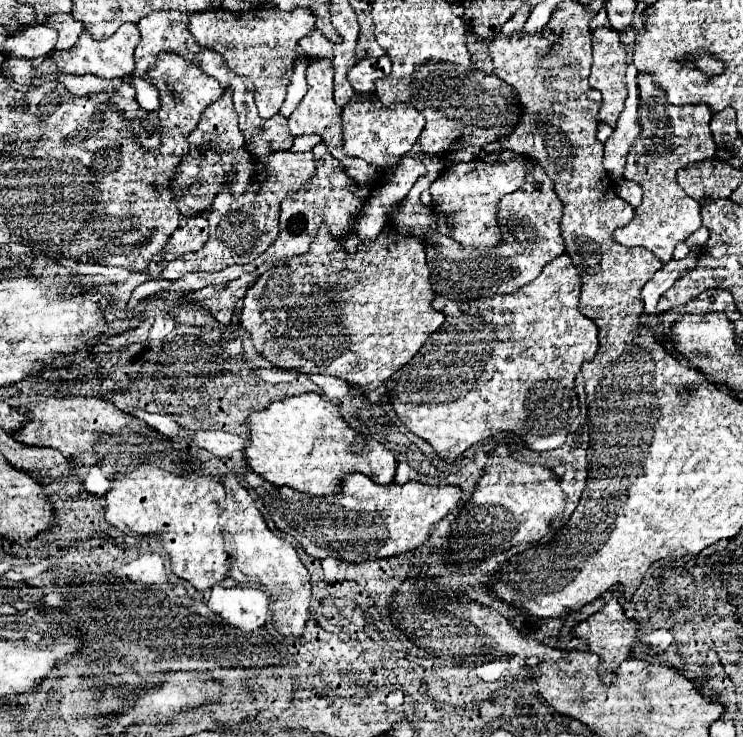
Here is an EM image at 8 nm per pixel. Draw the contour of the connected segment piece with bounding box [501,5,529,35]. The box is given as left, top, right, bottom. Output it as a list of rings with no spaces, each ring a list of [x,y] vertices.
[[[521,5],[519,11],[501,27],[501,33],[503,35],[513,35],[513,33],[521,31],[523,25],[525,25],[525,21],[527,21],[527,17],[529,17],[529,5]]]

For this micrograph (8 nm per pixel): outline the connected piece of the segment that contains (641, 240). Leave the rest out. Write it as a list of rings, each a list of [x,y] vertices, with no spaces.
[[[639,73],[639,95],[643,133],[629,149],[625,179],[643,185],[643,203],[635,209],[635,219],[625,227],[615,229],[613,237],[627,247],[647,247],[663,263],[669,263],[673,259],[675,245],[701,227],[701,205],[685,195],[675,181],[675,173],[689,163],[713,157],[715,141],[709,129],[711,109],[707,105],[669,105],[669,101],[665,101],[665,93],[657,89],[655,81],[647,73]]]

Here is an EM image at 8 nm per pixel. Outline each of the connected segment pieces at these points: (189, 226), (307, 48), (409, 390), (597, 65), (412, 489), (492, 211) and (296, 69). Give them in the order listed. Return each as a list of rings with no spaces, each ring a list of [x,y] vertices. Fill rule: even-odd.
[[[205,215],[189,217],[187,223],[181,225],[181,227],[177,227],[175,233],[165,243],[165,247],[151,259],[151,263],[149,263],[149,275],[153,279],[157,279],[169,261],[181,257],[183,253],[201,249],[205,245],[205,241],[207,241],[207,233],[209,233],[207,227],[209,225],[207,225],[207,217]]]
[[[321,31],[309,33],[305,39],[299,41],[299,47],[307,55],[309,61],[319,61],[319,59],[331,59],[333,57],[333,47],[335,43],[329,41]]]
[[[563,253],[545,265],[541,277],[515,293],[465,301],[437,295],[431,305],[445,315],[445,323],[439,331],[429,335],[429,341],[417,351],[413,357],[417,363],[405,365],[405,369],[397,371],[387,383],[389,401],[401,421],[419,437],[425,437],[437,455],[447,461],[457,459],[463,451],[499,431],[521,435],[527,447],[535,451],[561,447],[567,437],[563,427],[573,423],[579,411],[573,379],[581,363],[595,357],[599,345],[597,325],[579,311],[579,293],[579,269],[569,255]]]
[[[597,27],[591,39],[593,39],[593,65],[591,65],[589,85],[603,93],[601,121],[615,127],[619,113],[623,111],[623,103],[627,99],[627,87],[625,87],[625,77],[623,77],[623,65],[627,63],[627,49],[619,41],[619,33],[611,27]]]
[[[351,473],[349,477],[345,477],[345,485],[341,493],[333,497],[313,497],[313,495],[303,495],[299,491],[293,491],[289,487],[279,487],[279,495],[267,495],[263,503],[269,507],[277,529],[283,529],[289,537],[301,543],[301,547],[311,557],[315,559],[337,557],[349,563],[363,563],[371,559],[385,559],[385,557],[421,547],[427,541],[429,531],[441,519],[445,519],[457,509],[457,503],[463,499],[463,495],[465,491],[459,485],[425,485],[419,481],[407,481],[403,485],[397,485],[397,483],[379,485],[367,475]]]
[[[515,155],[507,163],[487,163],[487,161],[481,161],[481,159],[467,161],[467,163],[453,163],[429,187],[433,203],[441,209],[439,213],[435,213],[437,231],[441,235],[453,237],[465,249],[477,249],[477,251],[497,249],[501,245],[501,223],[497,221],[497,213],[499,213],[497,203],[503,195],[513,193],[515,189],[519,189],[523,185],[523,179],[533,171],[533,167],[535,167],[535,161],[531,161],[531,157],[525,157],[525,155]],[[445,219],[453,219],[453,223],[447,225]]]
[[[295,59],[293,63],[293,77],[291,77],[291,85],[287,87],[287,99],[281,105],[281,115],[289,117],[293,113],[293,109],[297,107],[297,103],[301,101],[301,97],[305,95],[305,67],[307,67],[307,59]]]

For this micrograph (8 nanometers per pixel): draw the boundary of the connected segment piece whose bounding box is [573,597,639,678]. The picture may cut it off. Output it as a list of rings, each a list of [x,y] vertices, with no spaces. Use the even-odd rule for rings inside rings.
[[[613,597],[601,611],[597,611],[591,617],[587,617],[585,621],[577,623],[573,627],[573,633],[577,637],[585,637],[589,643],[589,649],[601,657],[601,667],[597,672],[601,678],[605,678],[608,672],[617,669],[625,659],[629,659],[629,655],[633,651],[633,643],[637,641],[637,635],[639,635],[639,623],[635,619],[627,619],[623,607]]]

